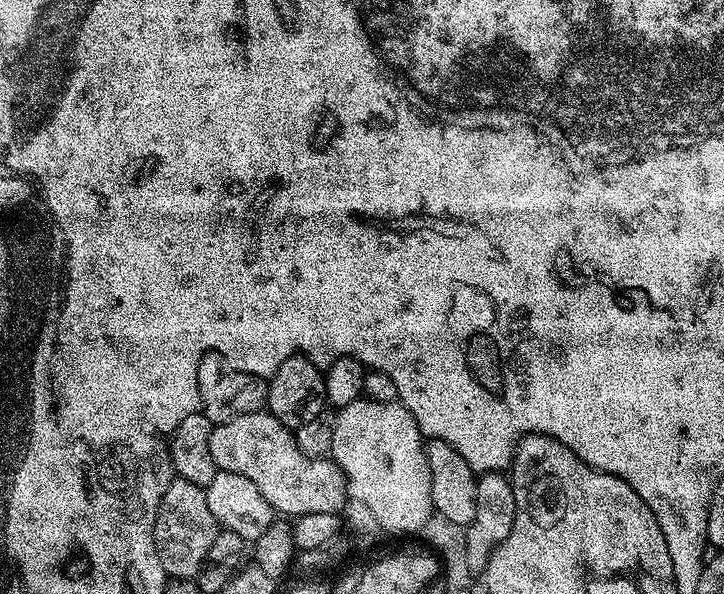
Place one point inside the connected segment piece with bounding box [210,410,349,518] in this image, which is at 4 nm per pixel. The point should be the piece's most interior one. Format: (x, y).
(256, 445)

